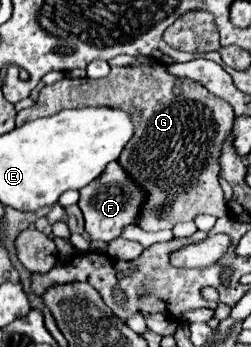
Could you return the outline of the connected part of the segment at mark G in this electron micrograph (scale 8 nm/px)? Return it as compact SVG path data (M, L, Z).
M128 65L128 67L112 67L108 77L102 79L70 79L64 77L56 81L54 85L42 87L36 103L28 109L18 111L16 125L24 125L26 121L38 119L38 117L50 117L62 109L72 107L124 107L132 111L132 121L136 123L136 135L130 139L128 147L120 155L120 165L126 167L128 173L132 173L132 179L136 179L150 195L142 207L142 215L138 221L140 229L172 229L176 223L182 221L194 221L196 215L214 215L224 217L228 215L228 207L224 201L224 193L218 183L218 157L220 157L220 145L228 137L234 125L234 111L232 105L216 95L212 95L204 85L192 81L174 77L166 71L166 67L148 67L148 65Z

